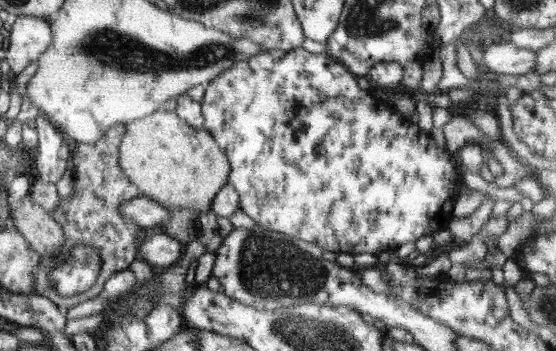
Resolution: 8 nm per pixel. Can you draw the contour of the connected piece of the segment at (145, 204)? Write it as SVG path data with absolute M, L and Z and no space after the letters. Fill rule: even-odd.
M145 196L133 197L118 209L125 220L134 221L141 228L165 225L170 218L170 212L160 203Z

